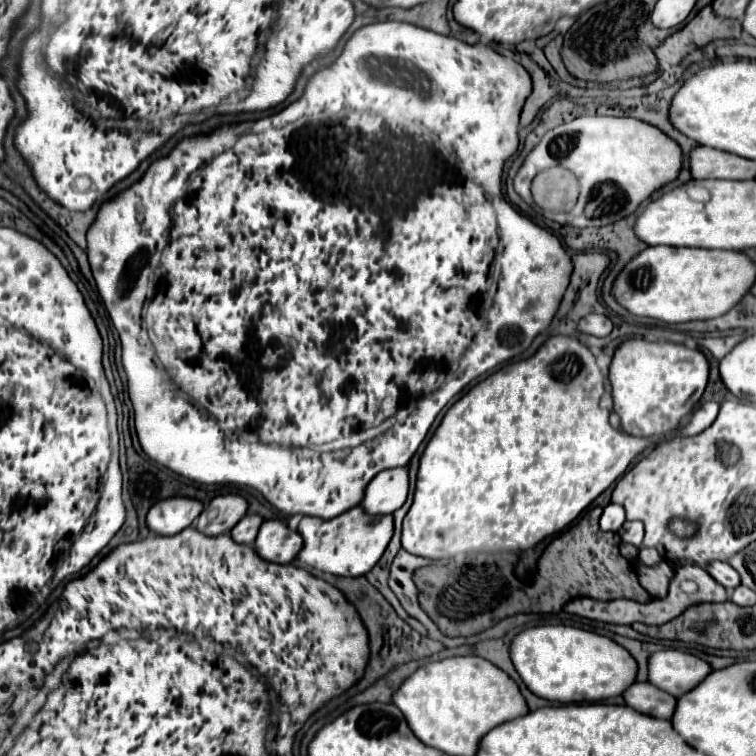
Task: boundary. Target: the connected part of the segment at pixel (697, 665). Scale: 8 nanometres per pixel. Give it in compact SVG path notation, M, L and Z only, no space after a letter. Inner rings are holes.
M675 649L659 651L649 657L649 681L673 697L683 697L695 689L711 671L713 667L707 661Z

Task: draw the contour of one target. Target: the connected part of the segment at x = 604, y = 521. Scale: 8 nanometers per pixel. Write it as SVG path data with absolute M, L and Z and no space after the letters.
M607 505L603 509L603 515L599 519L599 525L603 531L619 531L619 527L625 523L625 509L621 505Z

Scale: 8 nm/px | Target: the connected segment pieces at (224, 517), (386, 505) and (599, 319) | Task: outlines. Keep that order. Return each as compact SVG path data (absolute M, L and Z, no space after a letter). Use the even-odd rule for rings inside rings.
M219 495L197 517L195 527L205 535L229 533L247 513L247 501L241 495Z
M393 467L381 471L367 487L367 495L361 503L365 511L371 511L373 515L387 515L397 511L409 491L409 467Z
M591 313L591 315L587 315L585 319L581 319L579 329L585 331L585 333L591 333L591 335L597 335L597 337L607 337L607 335L613 331L613 323L611 323L611 319L605 317L605 315Z

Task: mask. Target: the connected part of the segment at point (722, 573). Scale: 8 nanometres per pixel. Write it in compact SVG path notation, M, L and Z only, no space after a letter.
M713 561L707 565L707 573L717 581L721 583L725 589L735 589L739 585L739 573L725 561Z

